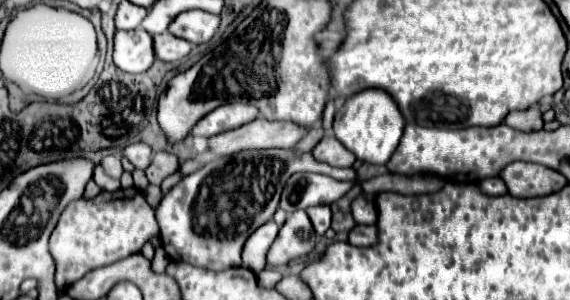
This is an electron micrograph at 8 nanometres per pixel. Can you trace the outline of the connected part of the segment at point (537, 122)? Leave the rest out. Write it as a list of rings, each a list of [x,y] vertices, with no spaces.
[[[532,106],[528,110],[522,110],[522,112],[512,112],[506,116],[504,124],[516,128],[516,130],[524,130],[524,132],[532,132],[532,130],[540,130],[544,126],[544,120],[542,120],[542,112],[538,106]]]

